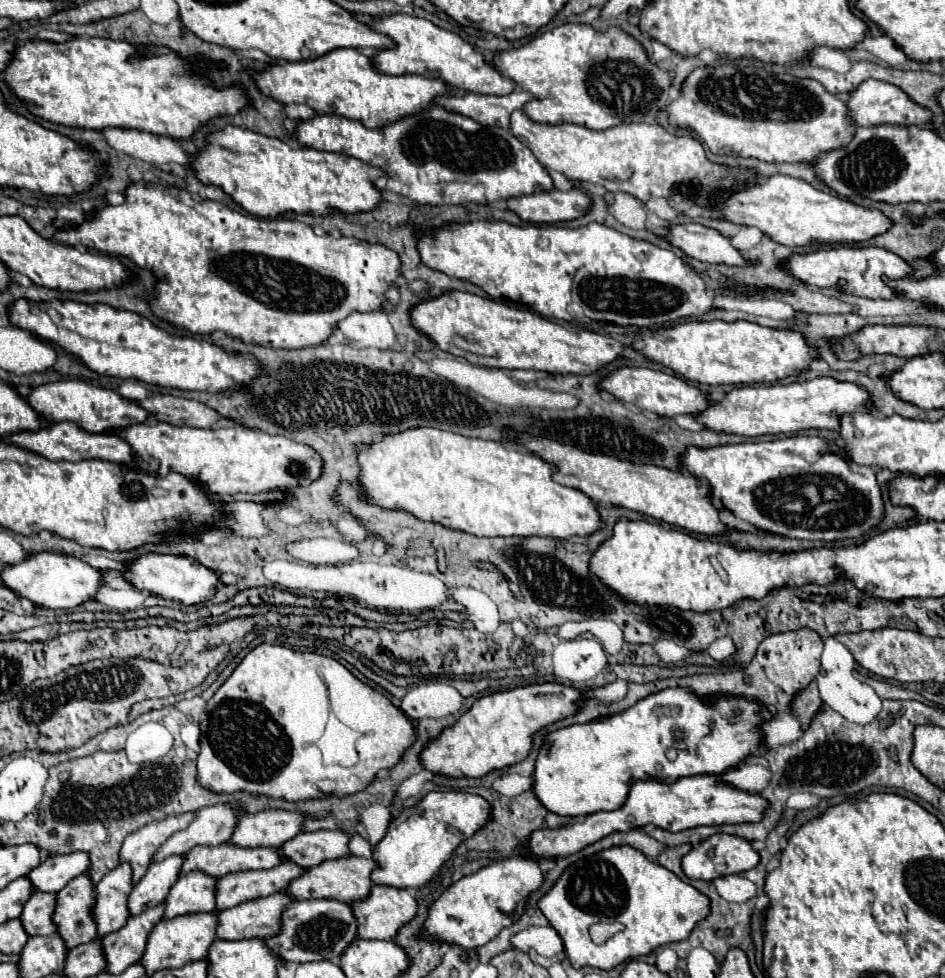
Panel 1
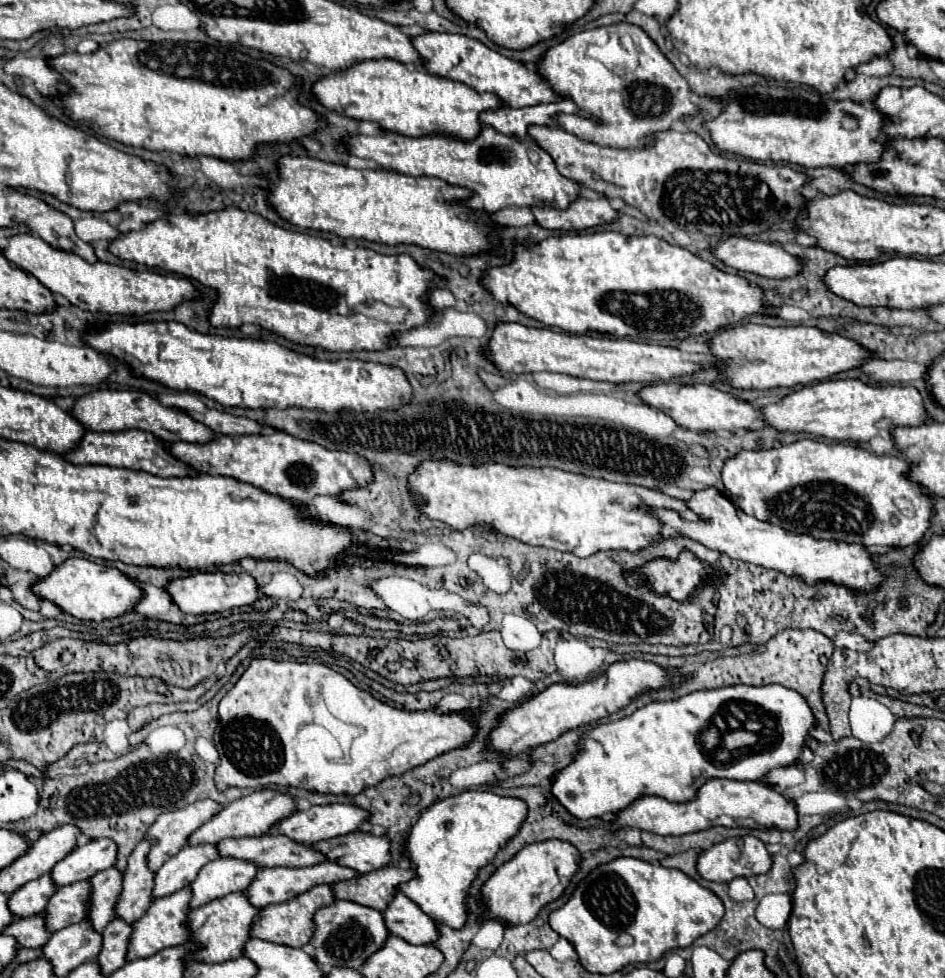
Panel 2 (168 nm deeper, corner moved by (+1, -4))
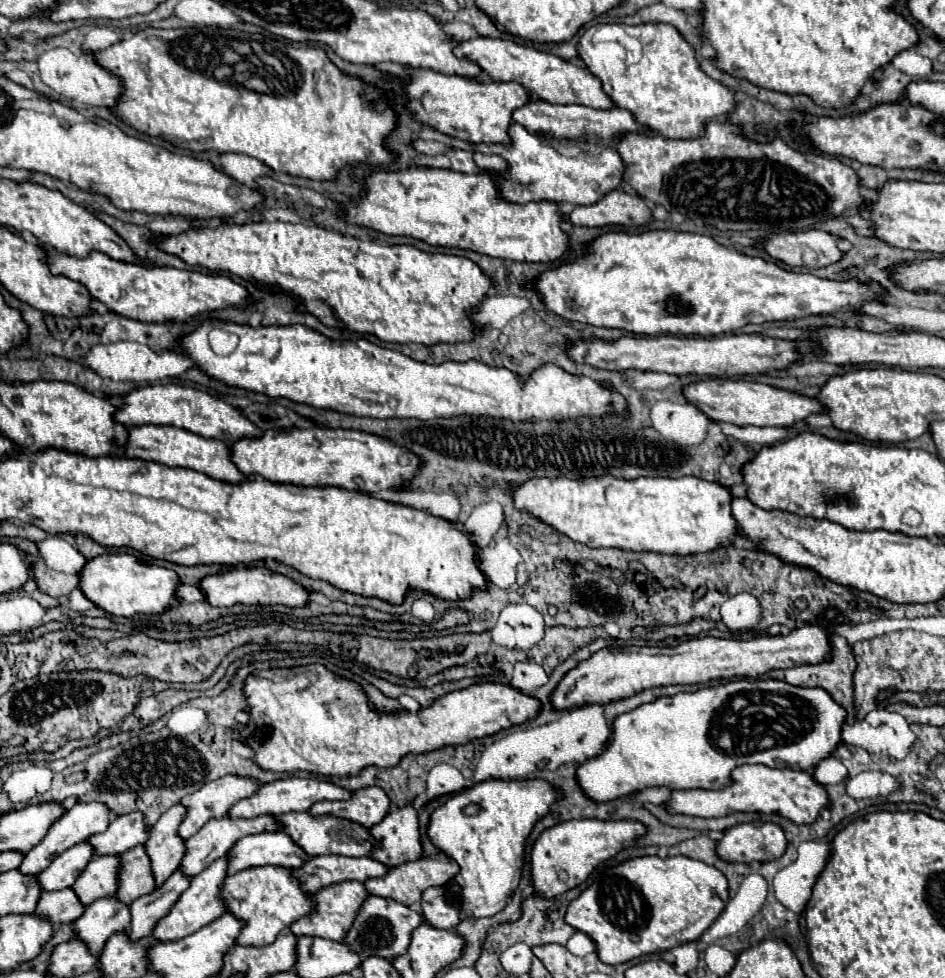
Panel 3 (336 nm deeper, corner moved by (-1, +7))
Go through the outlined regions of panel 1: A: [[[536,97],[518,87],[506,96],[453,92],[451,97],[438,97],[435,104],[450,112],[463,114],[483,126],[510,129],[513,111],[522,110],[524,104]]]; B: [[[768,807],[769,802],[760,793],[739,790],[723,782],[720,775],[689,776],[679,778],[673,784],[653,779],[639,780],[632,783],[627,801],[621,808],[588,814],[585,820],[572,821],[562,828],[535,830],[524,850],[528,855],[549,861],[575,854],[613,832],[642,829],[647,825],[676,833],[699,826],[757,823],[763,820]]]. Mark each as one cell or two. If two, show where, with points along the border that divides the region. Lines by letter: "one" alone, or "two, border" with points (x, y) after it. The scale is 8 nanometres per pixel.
A: one
B: one

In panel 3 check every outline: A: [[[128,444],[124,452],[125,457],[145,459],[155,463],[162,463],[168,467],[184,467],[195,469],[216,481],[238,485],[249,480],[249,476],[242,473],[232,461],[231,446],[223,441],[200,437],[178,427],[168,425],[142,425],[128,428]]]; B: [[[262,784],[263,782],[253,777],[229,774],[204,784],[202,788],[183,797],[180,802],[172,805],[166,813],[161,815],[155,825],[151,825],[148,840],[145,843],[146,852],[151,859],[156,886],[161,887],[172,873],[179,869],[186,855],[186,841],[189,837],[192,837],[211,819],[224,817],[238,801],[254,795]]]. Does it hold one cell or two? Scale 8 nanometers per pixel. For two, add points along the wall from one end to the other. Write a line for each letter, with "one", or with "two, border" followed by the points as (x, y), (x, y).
A: one
B: two, border (179, 803), (186, 812), (179, 825), (178, 832), (187, 839)

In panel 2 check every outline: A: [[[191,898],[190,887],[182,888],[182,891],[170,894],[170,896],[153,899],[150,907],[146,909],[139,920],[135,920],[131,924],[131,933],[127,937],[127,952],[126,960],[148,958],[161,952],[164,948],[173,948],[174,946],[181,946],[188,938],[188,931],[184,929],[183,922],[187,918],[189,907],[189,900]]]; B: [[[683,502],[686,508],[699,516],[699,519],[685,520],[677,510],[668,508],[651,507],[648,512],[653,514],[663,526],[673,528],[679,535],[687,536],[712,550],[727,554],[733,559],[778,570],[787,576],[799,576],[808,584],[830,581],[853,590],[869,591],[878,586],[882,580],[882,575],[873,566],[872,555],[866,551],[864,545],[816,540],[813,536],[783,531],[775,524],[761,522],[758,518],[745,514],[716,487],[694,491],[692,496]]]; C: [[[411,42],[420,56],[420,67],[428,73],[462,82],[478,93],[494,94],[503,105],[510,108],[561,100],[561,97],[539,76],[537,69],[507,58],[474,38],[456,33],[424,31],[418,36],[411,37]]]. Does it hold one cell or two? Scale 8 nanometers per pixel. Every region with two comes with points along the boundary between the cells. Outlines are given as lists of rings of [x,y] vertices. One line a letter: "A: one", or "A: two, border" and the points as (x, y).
A: one
B: one
C: one

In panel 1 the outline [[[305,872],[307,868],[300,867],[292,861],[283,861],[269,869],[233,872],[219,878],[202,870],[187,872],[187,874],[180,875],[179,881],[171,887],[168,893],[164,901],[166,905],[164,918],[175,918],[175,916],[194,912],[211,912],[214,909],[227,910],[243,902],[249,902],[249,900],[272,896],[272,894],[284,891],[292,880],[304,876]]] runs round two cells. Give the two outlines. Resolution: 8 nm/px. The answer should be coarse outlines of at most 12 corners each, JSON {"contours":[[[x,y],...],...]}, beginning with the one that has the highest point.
{"contours":[[[283,861],[219,877],[216,909],[272,896],[307,868]],[[180,875],[164,901],[164,918],[216,909],[219,878]]]}

